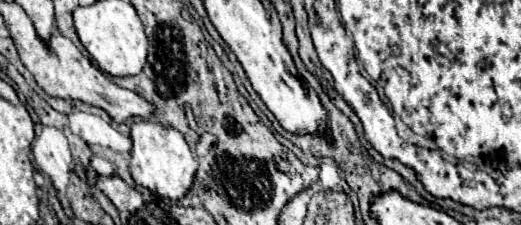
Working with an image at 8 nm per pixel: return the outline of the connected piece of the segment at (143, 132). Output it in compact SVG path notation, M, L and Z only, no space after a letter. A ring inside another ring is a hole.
M138 121L132 125L130 137L134 141L132 161L130 161L130 173L134 183L148 187L152 193L160 197L168 197L172 201L178 201L180 197L184 197L194 181L198 163L192 157L190 147L184 141L182 133L154 121Z

